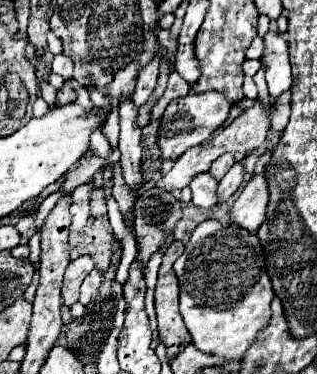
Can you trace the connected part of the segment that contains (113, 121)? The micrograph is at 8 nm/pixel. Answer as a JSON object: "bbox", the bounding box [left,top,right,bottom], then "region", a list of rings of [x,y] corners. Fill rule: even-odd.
{"bbox":[102,97,119,149],"region":[[[108,97],[110,104],[112,105],[112,111],[107,115],[107,120],[104,129],[102,130],[103,134],[106,136],[111,147],[113,149],[117,148],[119,141],[119,100],[115,98]]]}

